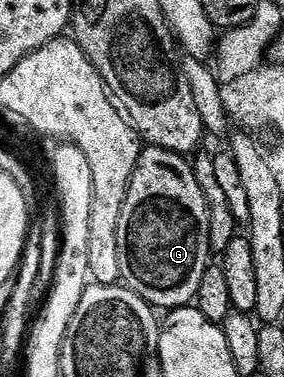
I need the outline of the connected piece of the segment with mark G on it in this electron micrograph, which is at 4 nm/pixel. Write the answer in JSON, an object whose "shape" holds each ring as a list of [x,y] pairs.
{"shape":[[[153,147],[143,148],[130,186],[126,189],[126,198],[119,217],[118,275],[125,288],[131,289],[159,310],[169,311],[189,306],[200,291],[201,279],[212,261],[210,256],[210,212],[206,206],[204,191],[194,174],[193,164],[180,153]]]}

